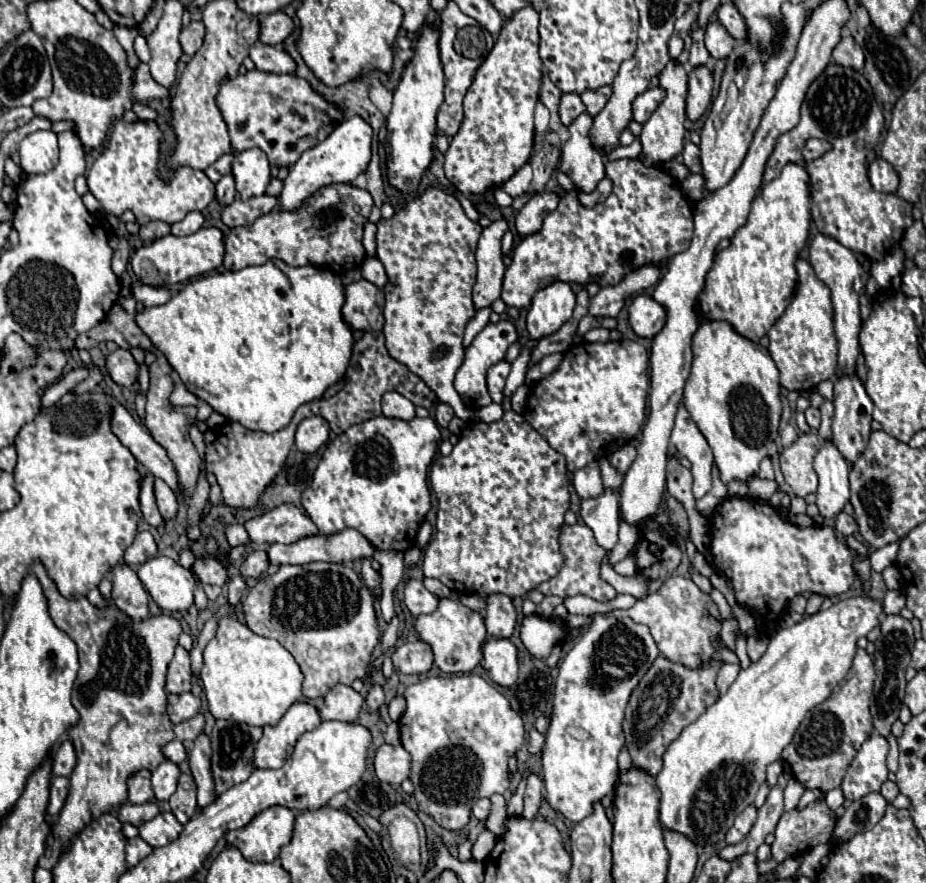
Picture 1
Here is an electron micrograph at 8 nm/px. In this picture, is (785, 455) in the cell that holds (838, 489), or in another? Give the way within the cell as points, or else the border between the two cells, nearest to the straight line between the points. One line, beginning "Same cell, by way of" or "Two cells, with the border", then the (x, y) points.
Two cells, with the border (815, 493), (818, 489), (818, 477), (813, 467), (813, 457), (817, 454), (817, 449), (820, 449), (822, 440)

